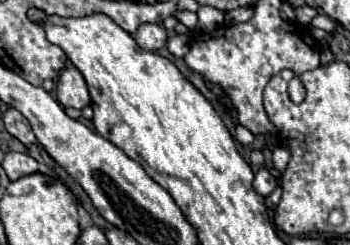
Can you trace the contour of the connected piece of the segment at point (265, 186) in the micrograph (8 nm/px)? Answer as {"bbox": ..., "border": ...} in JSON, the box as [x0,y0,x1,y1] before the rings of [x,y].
{"bbox":[254,168,276,196],"border":[[[260,168],[254,178],[254,188],[260,196],[268,196],[276,188],[276,178],[270,174],[268,168]]]}

